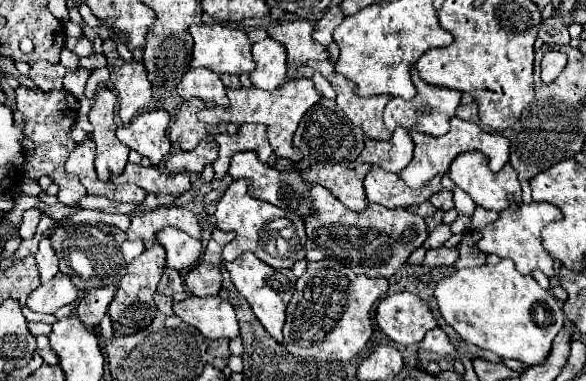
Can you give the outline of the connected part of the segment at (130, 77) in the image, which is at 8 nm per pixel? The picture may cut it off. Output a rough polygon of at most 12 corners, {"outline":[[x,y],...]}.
{"outline":[[104,40],[110,82],[128,124],[152,98],[142,62]]}

